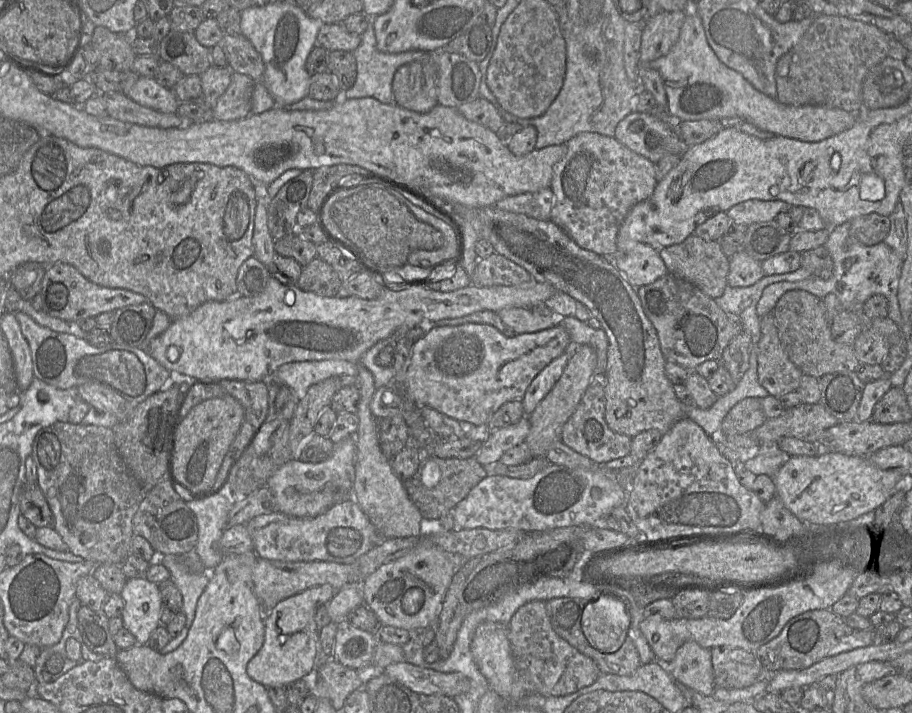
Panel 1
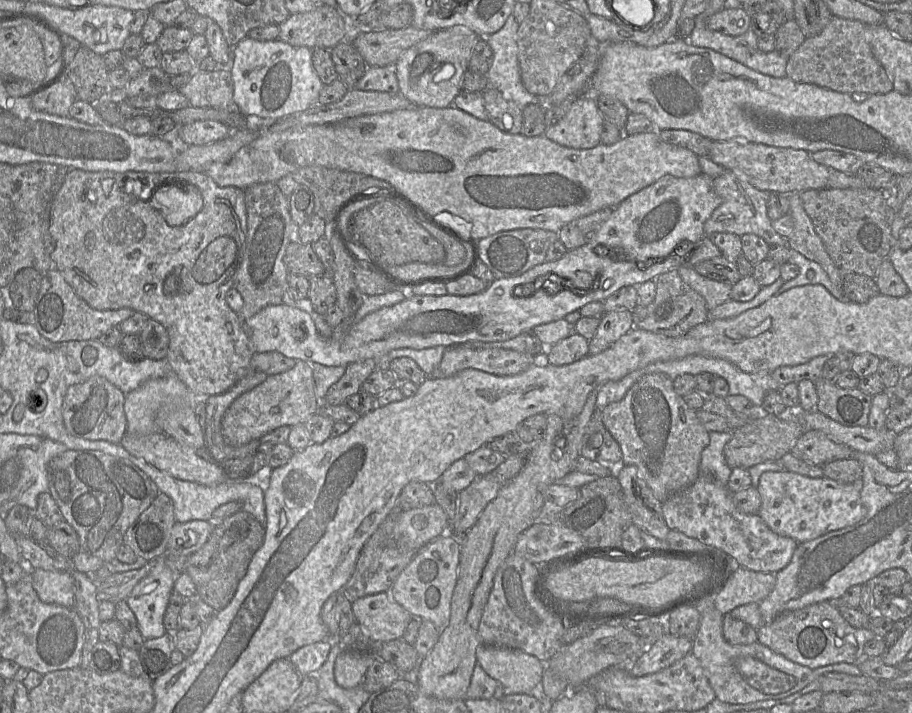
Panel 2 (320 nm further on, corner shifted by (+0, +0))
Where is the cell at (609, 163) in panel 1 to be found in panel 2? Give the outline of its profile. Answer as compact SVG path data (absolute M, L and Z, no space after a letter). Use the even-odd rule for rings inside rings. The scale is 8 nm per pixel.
M608 207L576 219L560 229L558 240L567 250L574 250L587 244L601 225L612 215L615 207Z

